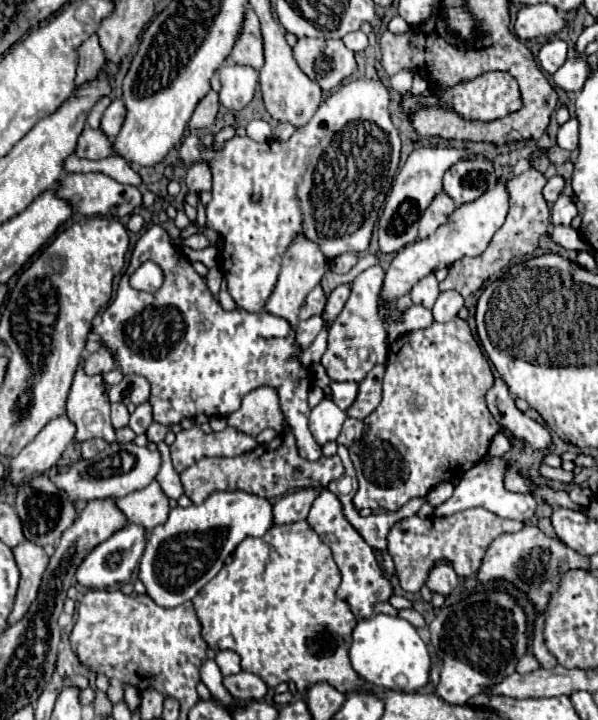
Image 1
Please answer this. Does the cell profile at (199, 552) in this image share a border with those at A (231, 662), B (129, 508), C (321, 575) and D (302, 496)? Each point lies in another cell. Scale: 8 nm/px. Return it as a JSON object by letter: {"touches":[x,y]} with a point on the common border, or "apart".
{"A":"apart","B":{"touches":[163,523]},"C":{"touches":[229,559]},"D":{"touches":[272,512]}}

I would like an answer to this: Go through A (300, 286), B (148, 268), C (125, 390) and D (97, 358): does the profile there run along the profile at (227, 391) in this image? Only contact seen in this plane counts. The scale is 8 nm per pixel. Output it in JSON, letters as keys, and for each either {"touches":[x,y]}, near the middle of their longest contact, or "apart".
{"A":{"touches":[280,316]},"B":{"touches":[138,268]},"C":{"touches":[145,378]},"D":{"touches":[112,355]}}

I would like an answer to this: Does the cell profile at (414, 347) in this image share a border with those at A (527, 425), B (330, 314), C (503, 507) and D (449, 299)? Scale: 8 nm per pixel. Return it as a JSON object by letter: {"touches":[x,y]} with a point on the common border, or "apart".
{"A":{"touches":[488,408]},"B":"apart","C":{"touches":[470,468]},"D":{"touches":[445,321]}}

